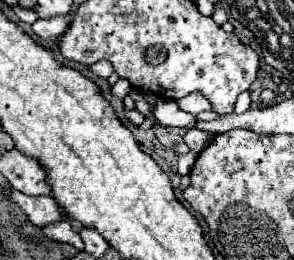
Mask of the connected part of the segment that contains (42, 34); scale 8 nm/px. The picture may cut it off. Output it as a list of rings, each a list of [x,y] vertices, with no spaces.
[[[54,17],[54,19],[38,19],[38,21],[34,21],[34,25],[32,25],[32,29],[34,29],[34,33],[40,37],[40,39],[44,39],[44,41],[54,41],[54,39],[58,39],[58,35],[62,35],[62,31],[66,31],[66,23],[70,21],[70,17],[66,17],[66,19],[62,19],[62,17]]]

